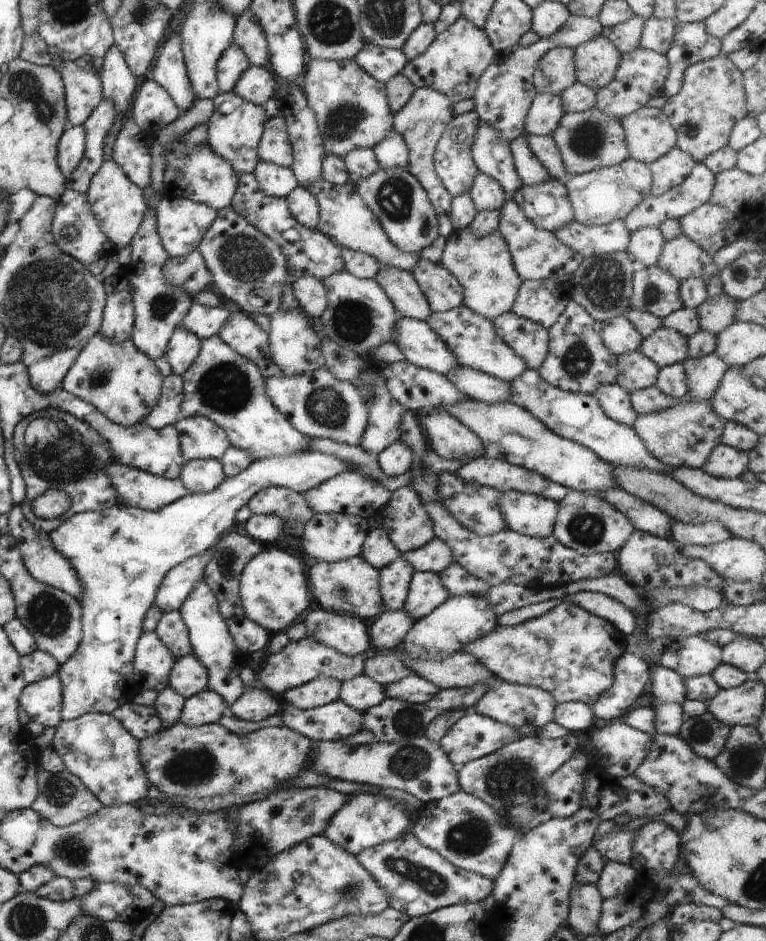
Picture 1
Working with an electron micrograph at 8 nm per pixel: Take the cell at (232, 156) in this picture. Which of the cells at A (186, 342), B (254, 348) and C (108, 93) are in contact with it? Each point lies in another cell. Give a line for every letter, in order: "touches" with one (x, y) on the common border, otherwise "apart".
A: apart
B: apart
C: apart

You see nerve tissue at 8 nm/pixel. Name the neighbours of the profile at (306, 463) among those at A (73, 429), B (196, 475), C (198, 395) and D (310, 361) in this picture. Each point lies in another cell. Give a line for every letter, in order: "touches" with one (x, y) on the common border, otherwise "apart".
A: touches (81, 512)
B: touches (209, 490)
C: touches (278, 455)
D: apart

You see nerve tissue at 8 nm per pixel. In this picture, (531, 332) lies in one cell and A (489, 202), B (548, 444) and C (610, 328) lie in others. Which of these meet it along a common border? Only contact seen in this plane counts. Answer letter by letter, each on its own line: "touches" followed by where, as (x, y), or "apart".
A: apart
B: apart
C: apart

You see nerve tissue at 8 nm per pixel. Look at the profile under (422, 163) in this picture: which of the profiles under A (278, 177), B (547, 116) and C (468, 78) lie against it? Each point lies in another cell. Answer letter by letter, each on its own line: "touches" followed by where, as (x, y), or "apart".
A: apart
B: apart
C: touches (436, 91)

